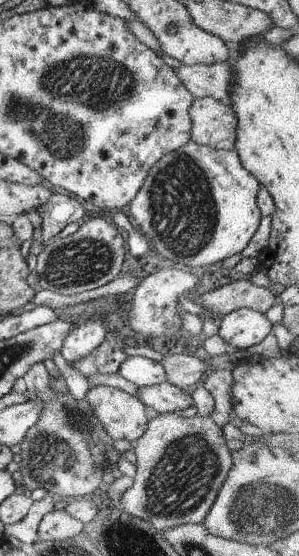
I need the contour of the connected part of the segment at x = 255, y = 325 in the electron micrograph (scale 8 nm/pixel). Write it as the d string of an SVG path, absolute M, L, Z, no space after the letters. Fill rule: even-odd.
M240 308L218 320L219 336L238 349L246 349L260 343L268 333L273 332L272 322L250 308Z

